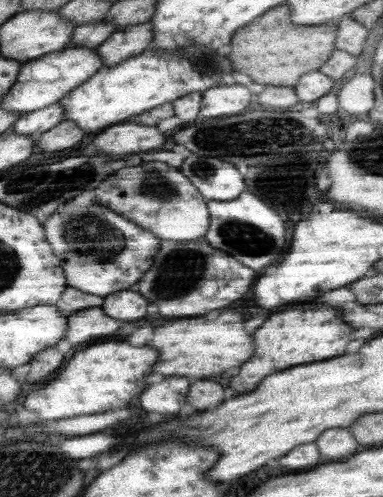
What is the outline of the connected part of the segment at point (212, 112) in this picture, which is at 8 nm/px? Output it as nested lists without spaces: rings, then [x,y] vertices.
[[[218,86],[208,88],[202,92],[202,118],[216,118],[216,116],[230,116],[240,114],[250,104],[250,92],[246,86]]]

